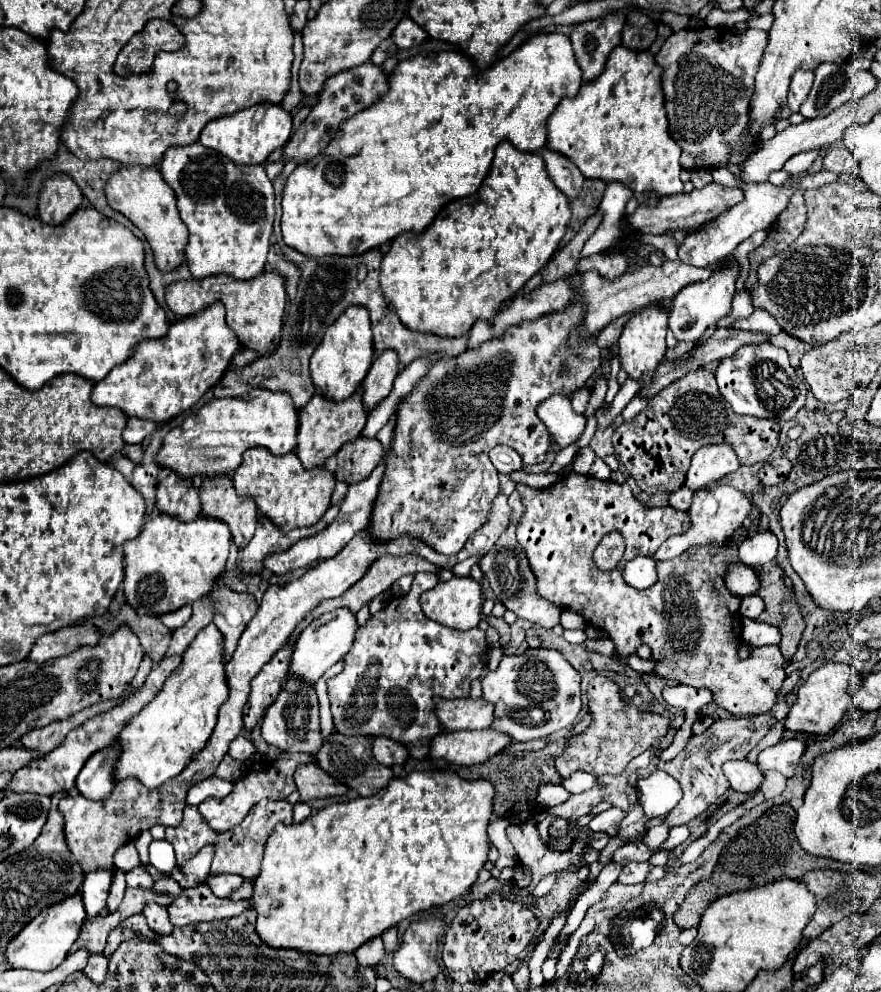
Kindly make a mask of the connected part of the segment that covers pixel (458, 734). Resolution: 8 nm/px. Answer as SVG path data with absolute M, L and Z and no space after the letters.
M483 729L483 731L453 731L453 733L441 733L431 741L431 757L433 759L447 759L455 765L477 765L495 755L497 751L505 749L513 739L509 735L503 735L495 729Z

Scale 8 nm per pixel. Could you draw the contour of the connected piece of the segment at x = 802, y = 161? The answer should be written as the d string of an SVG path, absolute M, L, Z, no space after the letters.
M815 149L815 151L803 151L803 153L799 153L799 155L793 155L787 163L785 163L785 171L789 173L789 175L797 175L797 173L803 173L803 171L807 171L811 165L813 165L813 161L819 157L823 153L823 149Z

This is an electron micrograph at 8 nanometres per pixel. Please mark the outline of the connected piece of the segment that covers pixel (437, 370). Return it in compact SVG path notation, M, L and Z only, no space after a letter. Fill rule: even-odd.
M565 307L565 311L519 323L519 327L507 327L499 339L489 339L457 357L439 359L415 389L403 397L395 411L393 441L385 455L385 473L367 527L373 541L389 543L399 537L413 537L437 553L457 555L467 539L487 523L491 503L495 495L499 495L499 475L489 461L489 451L495 445L511 445L521 455L523 469L545 461L551 449L551 435L547 435L547 427L543 427L543 421L537 417L539 403L549 399L555 391L573 395L583 389L587 379L601 367L597 339L583 343L579 351L567 347L571 323L579 323L579 307ZM563 363L567 365L567 373L559 375L559 365Z

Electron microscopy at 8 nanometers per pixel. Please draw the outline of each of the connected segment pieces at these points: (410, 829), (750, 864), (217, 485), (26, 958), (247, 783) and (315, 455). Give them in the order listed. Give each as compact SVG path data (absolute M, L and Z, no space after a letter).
M413 771L403 779L391 779L387 787L369 797L369 799L353 799L347 803L333 803L327 805L325 809L317 811L315 815L307 817L299 825L283 825L279 823L263 851L263 861L261 861L261 871L253 879L253 909L257 913L255 921L255 933L259 939L275 949L295 949L303 953L313 953L313 955L337 955L337 953L353 953L357 947L363 943L371 941L373 937L379 937L383 931L395 927L403 919L417 915L421 911L429 911L433 907L441 907L453 899L459 899L467 893L467 889L477 881L479 871L487 863L487 853L489 853L489 837L487 837L487 825L491 819L491 805L493 805L493 795L495 789L491 783L479 779L479 781L465 781L459 775L451 771Z
M789 803L771 807L761 819L757 819L753 825L739 831L739 835L725 845L719 863L711 875L711 879L697 883L685 897L683 905L675 913L675 923L681 929L697 927L701 921L703 911L709 907L709 901L715 901L717 897L723 897L733 891L745 891L751 887L767 885L773 879L799 879L807 871L813 869L835 869L835 871L853 871L853 865L833 865L831 859L821 859L807 855L801 845L795 839L793 833L795 823L795 811L789 807Z
M219 477L215 481L205 479L199 487L201 495L201 515L209 519L219 519L229 525L233 543L243 549L251 541L257 527L257 505L253 499L243 499L237 495L229 477Z
M73 895L57 905L43 909L23 931L7 945L7 961L15 969L31 969L31 971L51 971L63 963L67 951L79 937L81 923L87 919L81 895Z
M283 753L273 765L269 765L267 769L263 769L261 773L245 773L243 779L235 781L235 787L231 791L231 795L227 795L225 799L207 799L199 805L199 813L201 817L205 819L205 823L215 831L215 833L223 833L223 831L229 831L233 827L237 827L247 811L259 803L261 799L287 799L293 791L295 791L295 783L293 783L293 773L295 769L299 767L303 759L297 757L297 755L291 755L291 753Z
M361 389L351 395L345 401L327 401L325 397L321 399L319 395L313 395L311 401L303 407L303 411L299 411L299 431L297 431L297 457L301 459L305 469L315 469L315 467L323 467L325 461L335 455L345 443L355 441L367 421L367 413L363 409L363 401L361 401Z

